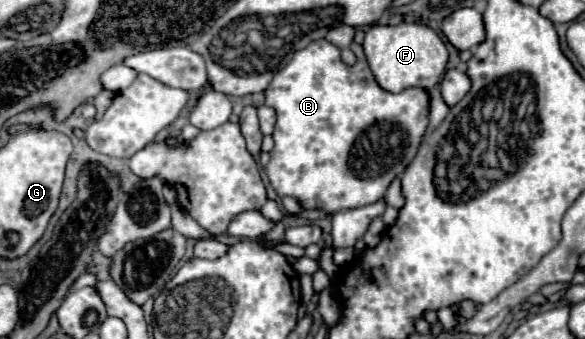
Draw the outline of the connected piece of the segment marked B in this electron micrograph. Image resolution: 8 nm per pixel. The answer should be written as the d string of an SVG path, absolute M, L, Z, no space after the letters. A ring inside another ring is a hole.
M326 39L312 41L308 47L294 53L292 61L274 75L266 89L266 105L276 111L278 121L272 133L274 149L270 151L270 163L264 169L280 197L296 197L306 209L336 213L380 201L392 179L402 175L414 159L428 127L428 93L420 87L408 87L398 95L384 91L376 83L362 47L352 43L350 49L356 55L354 65L346 65L340 49Z

